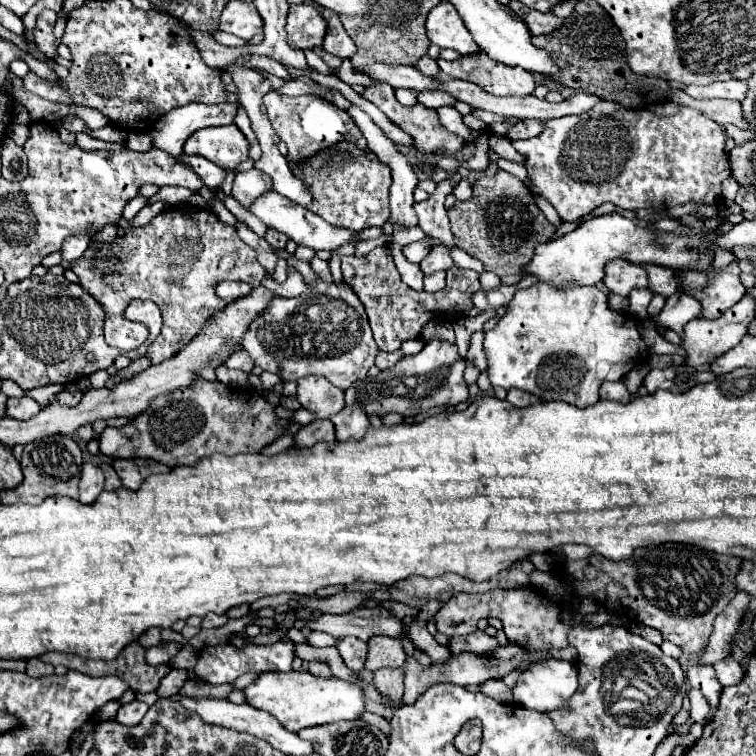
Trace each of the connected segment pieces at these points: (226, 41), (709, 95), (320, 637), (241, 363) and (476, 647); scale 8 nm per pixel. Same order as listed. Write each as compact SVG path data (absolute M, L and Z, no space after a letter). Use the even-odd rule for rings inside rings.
M220 31L212 33L213 37L218 43L229 47L239 47L244 45L249 45L249 41L245 41L239 37L232 34Z
M729 79L729 81L717 81L707 87L685 87L685 91L695 97L695 99L731 99L731 101L743 101L747 85L745 81L739 79Z
M313 631L309 637L307 637L309 645L313 647L329 647L329 645L335 645L337 639L331 637L331 635L325 635L325 633L319 633L319 631Z
M239 349L237 353L231 353L231 355L227 357L225 365L231 367L231 369L241 369L241 371L245 371L245 373L251 373L251 369L253 369L253 359L249 357L249 353L245 353L243 349Z
M475 631L475 633L467 635L467 637L453 637L449 649L451 649L451 653L475 651L475 653L483 655L483 653L489 653L489 651L493 651L493 649L497 649L497 647L499 647L499 645L497 645L495 637L487 635L485 631Z

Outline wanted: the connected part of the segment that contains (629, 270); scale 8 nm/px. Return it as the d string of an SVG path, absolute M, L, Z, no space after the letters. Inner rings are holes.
M617 259L617 261L609 261L609 265L605 265L603 283L611 293L627 297L631 289L647 287L647 273L641 265Z

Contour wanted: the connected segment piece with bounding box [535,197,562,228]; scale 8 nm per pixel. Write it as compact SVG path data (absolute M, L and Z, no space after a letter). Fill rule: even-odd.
M536 197L535 203L539 209L544 213L547 220L555 227L558 228L562 224L562 220L559 217L555 208L543 197Z

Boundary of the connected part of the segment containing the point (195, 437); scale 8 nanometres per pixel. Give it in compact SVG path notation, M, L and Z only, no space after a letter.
M197 377L193 385L179 387L171 393L155 397L145 413L139 413L131 423L115 429L105 427L99 435L101 453L113 459L155 459L169 467L193 465L205 455L223 453L259 453L271 445L287 429L287 421L275 415L275 405L269 405L261 395L241 395L239 391Z

